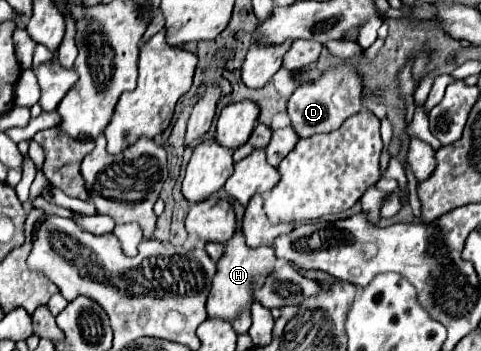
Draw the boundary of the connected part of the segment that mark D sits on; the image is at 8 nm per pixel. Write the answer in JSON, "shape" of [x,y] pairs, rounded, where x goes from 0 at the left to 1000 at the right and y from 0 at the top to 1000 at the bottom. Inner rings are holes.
{"shape":[[[705,185],[684,202],[676,202],[663,225],[651,236],[630,236],[613,254],[613,265],[601,282],[601,333],[613,379],[622,390],[651,390],[663,379],[688,379],[709,362],[709,350],[738,328],[751,311],[751,219],[730,185]]]}

